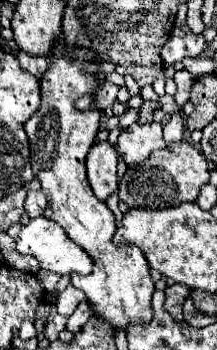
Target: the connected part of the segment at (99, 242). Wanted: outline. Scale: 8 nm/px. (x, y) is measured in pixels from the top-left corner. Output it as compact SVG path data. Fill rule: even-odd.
M57 42L53 60L49 60L51 68L41 80L41 106L25 124L25 132L29 136L33 174L41 180L43 194L49 200L45 218L57 222L67 236L77 242L93 260L93 272L87 276L71 274L71 284L85 292L93 314L117 332L127 330L129 324L151 322L151 296L155 292L155 282L151 278L149 264L137 246L117 247L113 244L113 212L107 208L107 204L97 200L87 182L85 158L95 142L101 112L95 108L81 112L75 108L75 100L101 84L97 82L97 76L101 74L83 72L83 68L91 62L97 62L93 52L73 52L73 56L69 56L69 52L65 52L65 44ZM69 60L81 60L81 64L69 64Z

